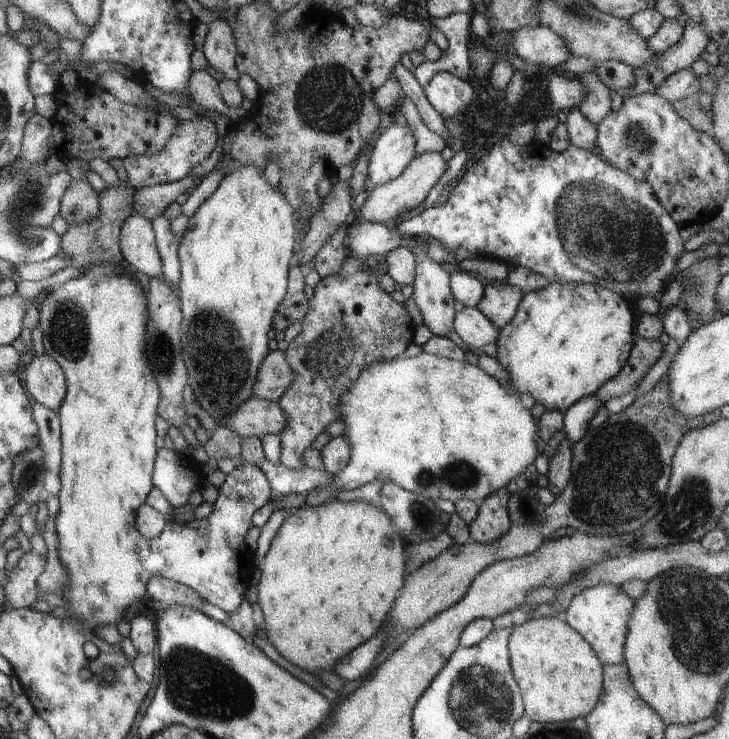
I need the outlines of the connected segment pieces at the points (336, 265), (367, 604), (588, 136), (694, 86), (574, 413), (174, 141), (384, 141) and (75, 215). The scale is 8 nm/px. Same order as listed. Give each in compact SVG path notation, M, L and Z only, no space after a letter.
M347 224L338 227L330 240L323 244L323 247L315 254L315 269L322 277L335 275L348 256L346 247Z
M332 497L329 501L320 505L303 507L291 510L289 516L284 519L282 525L273 537L270 548L261 565L261 579L257 585L258 604L262 608L262 618L259 619L259 626L263 627L268 635L268 640L276 646L276 650L290 660L292 664L304 668L304 670L330 670L332 664L346 656L350 650L354 650L356 646L360 646L362 642L366 642L368 638L372 638L377 634L377 630L382 627L388 614L392 612L393 605L399 597L400 590L404 586L404 574L406 574L406 564L404 564L404 544L402 538L396 530L391 517L378 505L364 499L356 499L355 501L342 501L338 497Z
M580 109L567 111L565 122L569 141L575 147L587 151L597 151L597 124L594 124Z
M692 67L682 69L672 73L663 83L655 94L676 102L690 96L697 96L701 87L701 78Z
M595 394L583 396L563 414L563 430L571 441L579 441L588 431L590 419L604 406L605 402Z
M196 117L192 120L183 120L173 130L168 144L159 153L153 155L134 155L123 159L126 169L127 182L135 189L153 187L157 184L171 183L185 177L194 166L206 159L216 146L218 135L217 125L208 117Z
M395 122L390 126L388 124L388 128L384 128L374 142L367 177L375 185L394 180L408 168L415 146L416 138L412 135L408 123L406 126Z
M73 180L61 198L60 215L69 225L85 223L97 217L99 194L87 181Z

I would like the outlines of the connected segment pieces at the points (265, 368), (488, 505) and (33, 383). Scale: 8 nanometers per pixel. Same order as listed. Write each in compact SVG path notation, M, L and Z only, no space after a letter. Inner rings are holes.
M270 351L270 354L261 362L252 396L278 404L278 399L292 386L294 377L296 374L285 352Z
M507 486L501 487L479 502L476 518L469 523L474 541L491 543L509 532L512 528L508 510L511 494Z
M48 353L35 356L26 372L26 388L33 401L53 411L60 409L68 392L65 372L60 363Z

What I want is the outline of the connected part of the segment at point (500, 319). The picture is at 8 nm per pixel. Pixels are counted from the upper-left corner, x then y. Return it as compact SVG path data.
M505 281L490 282L475 307L500 330L516 316L525 292Z

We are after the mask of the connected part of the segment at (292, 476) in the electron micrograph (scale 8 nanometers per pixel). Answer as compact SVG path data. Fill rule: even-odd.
M266 457L258 462L257 467L265 472L271 489L279 495L307 493L316 487L328 487L335 480L335 476L326 470L289 469L282 463L270 462Z

